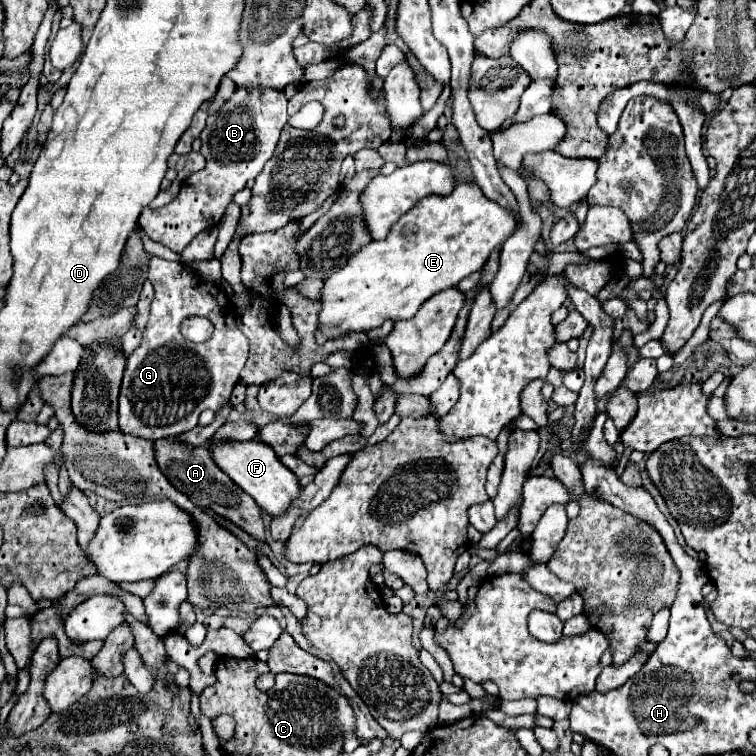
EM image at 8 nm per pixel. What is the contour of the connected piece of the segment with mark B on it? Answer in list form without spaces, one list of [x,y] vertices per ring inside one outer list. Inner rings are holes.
[[[236,89],[236,93],[220,107],[220,111],[208,117],[206,129],[200,135],[202,149],[200,153],[206,159],[206,167],[194,175],[190,175],[178,193],[178,197],[160,207],[146,207],[140,215],[140,227],[144,233],[170,247],[176,253],[182,249],[204,229],[216,227],[226,211],[226,207],[234,201],[234,193],[246,187],[246,181],[256,179],[264,169],[266,161],[272,157],[280,131],[288,123],[286,113],[286,95],[276,89]]]

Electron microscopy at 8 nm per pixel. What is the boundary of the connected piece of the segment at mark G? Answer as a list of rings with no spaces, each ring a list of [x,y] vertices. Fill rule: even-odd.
[[[160,257],[150,259],[148,281],[154,287],[154,299],[150,307],[150,321],[144,331],[140,347],[130,355],[124,371],[124,381],[120,389],[120,431],[126,435],[144,437],[150,441],[176,437],[184,431],[190,431],[198,423],[198,415],[204,409],[220,411],[224,405],[230,405],[230,395],[234,385],[240,379],[240,371],[248,359],[248,339],[236,327],[236,309],[228,295],[218,285],[206,283],[198,273],[184,267],[178,261],[166,261]],[[188,315],[202,315],[212,321],[214,335],[206,343],[190,343],[180,335],[180,321]]]

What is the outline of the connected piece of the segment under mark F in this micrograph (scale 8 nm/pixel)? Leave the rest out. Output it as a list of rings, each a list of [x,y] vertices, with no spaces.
[[[250,439],[244,443],[236,443],[236,441],[220,443],[212,447],[212,455],[214,461],[226,471],[226,475],[240,489],[244,489],[258,503],[258,507],[266,511],[270,517],[284,515],[292,507],[292,503],[302,495],[302,485],[298,483],[298,477],[292,475],[292,471],[288,471],[288,467],[280,463],[276,453],[258,439]]]

